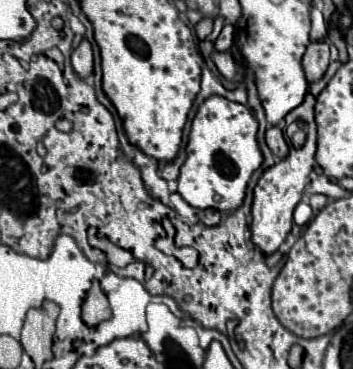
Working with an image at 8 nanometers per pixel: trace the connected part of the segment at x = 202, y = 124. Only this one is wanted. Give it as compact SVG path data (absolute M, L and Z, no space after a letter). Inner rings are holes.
M212 95L200 107L192 121L188 139L188 159L180 169L178 193L196 209L216 209L220 213L234 211L242 205L248 181L264 163L258 147L258 121L248 105L228 101L226 97Z

